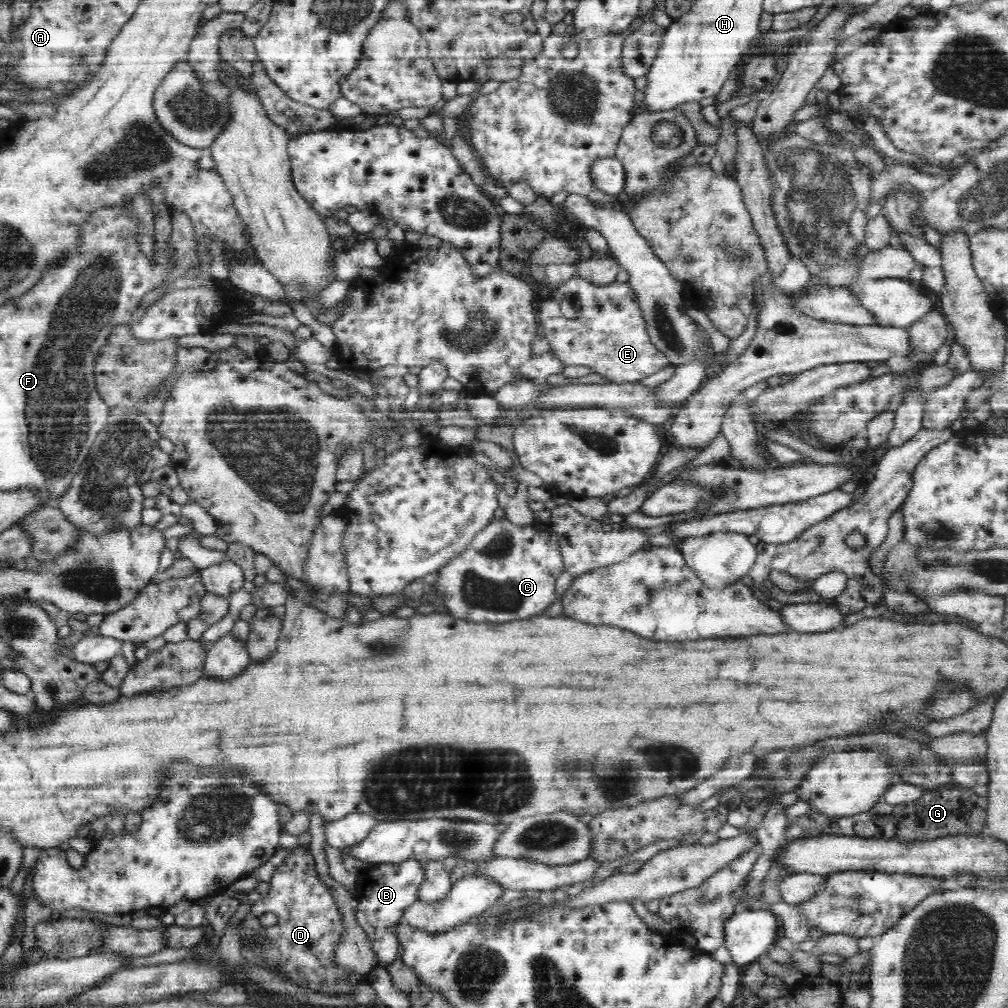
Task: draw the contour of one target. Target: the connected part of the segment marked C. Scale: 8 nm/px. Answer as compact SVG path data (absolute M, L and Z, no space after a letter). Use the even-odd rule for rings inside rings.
M494 520L490 521L490 524L486 525L470 540L469 545L462 551L454 555L441 569L440 578L436 582L436 592L438 597L442 598L442 603L446 607L446 610L450 610L447 614L453 616L457 620L467 620L470 623L510 623L516 620L528 620L532 619L532 616L538 616L542 614L552 602L556 602L556 580L558 576L564 572L564 563L561 555L561 544L558 543L558 537L551 528L548 526L538 526L538 521L534 522L534 528L520 528L508 520Z

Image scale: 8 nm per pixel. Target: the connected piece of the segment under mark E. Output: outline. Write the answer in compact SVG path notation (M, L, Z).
M578 275L566 279L556 287L548 300L542 302L540 322L542 328L556 332L556 334L546 334L545 337L550 343L551 354L554 354L563 366L588 366L594 370L594 374L606 376L610 382L616 384L638 382L667 366L666 357L655 350L650 339L647 338L645 321L627 282L616 281L606 286L597 286Z

